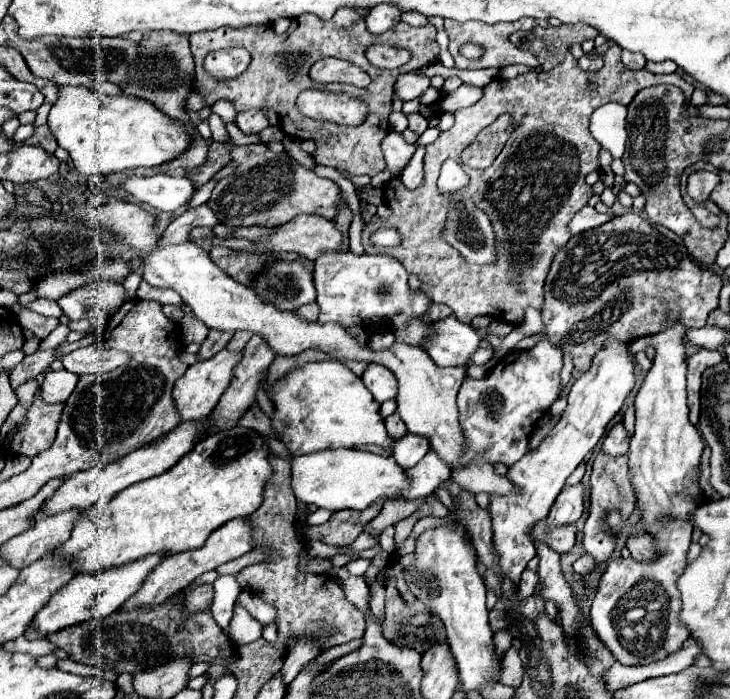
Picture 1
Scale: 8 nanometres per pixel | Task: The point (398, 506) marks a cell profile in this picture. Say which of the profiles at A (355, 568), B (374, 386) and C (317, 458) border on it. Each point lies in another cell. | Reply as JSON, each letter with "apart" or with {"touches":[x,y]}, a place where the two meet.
{"A":"apart","B":"apart","C":{"touches":[392,499]}}

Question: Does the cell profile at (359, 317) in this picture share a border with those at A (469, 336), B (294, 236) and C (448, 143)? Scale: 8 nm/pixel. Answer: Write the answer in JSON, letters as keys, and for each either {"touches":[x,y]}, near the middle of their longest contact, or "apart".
{"A":{"touches":[432,337]},"B":{"touches":[327,252]},"C":{"touches":[391,255]}}

